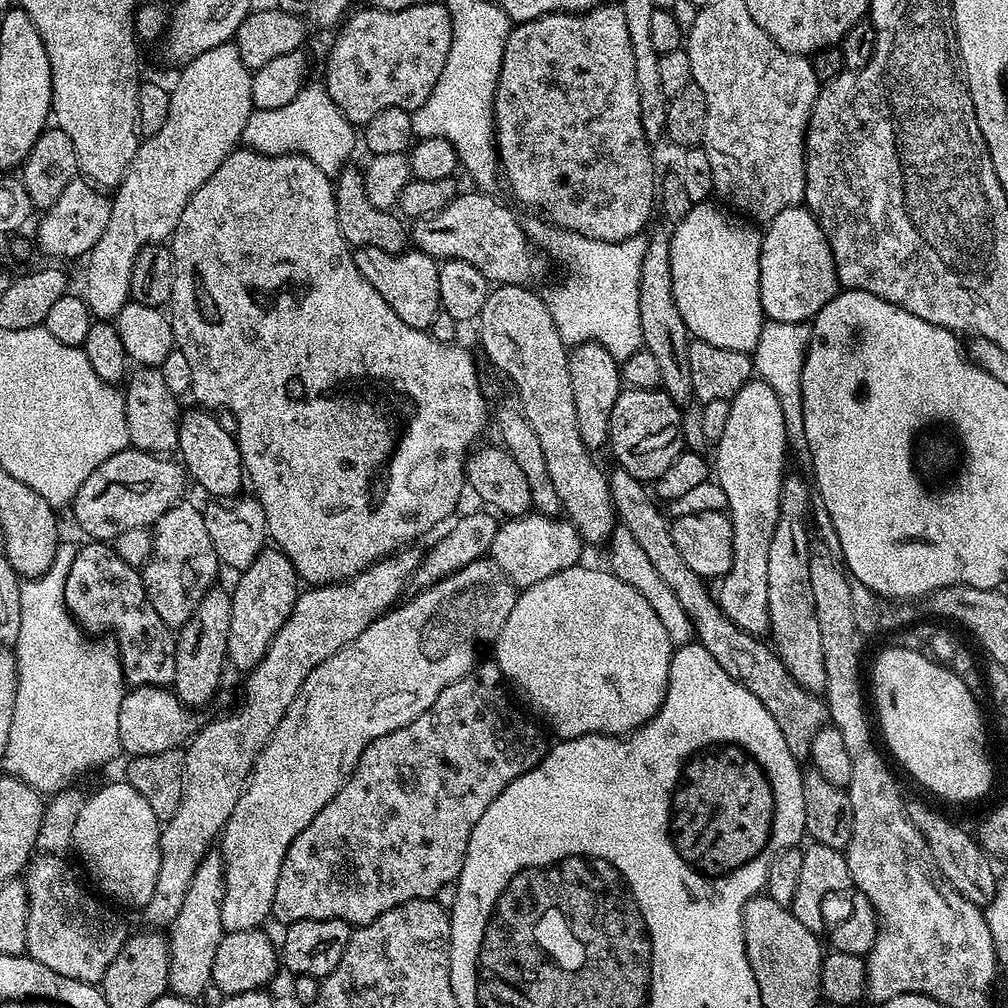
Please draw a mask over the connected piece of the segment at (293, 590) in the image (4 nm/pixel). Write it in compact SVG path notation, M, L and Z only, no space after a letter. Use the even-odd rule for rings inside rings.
M265 546L254 562L239 573L236 588L231 589L232 613L228 635L227 663L236 668L251 670L262 662L274 634L282 630L282 622L290 618L298 595L298 577L290 558L275 546Z

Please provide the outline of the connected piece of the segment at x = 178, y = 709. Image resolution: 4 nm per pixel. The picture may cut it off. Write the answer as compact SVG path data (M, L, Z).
M153 684L129 687L118 714L120 747L129 757L162 754L162 750L180 748L204 727L206 720L200 715L199 711L187 708L171 687L159 688Z

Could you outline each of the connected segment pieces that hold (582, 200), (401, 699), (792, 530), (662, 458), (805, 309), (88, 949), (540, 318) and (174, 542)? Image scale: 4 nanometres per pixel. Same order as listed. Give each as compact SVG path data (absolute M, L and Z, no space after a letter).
M601 2L597 8L590 8L587 12L551 12L545 16L539 16L533 20L521 20L513 27L508 41L506 42L506 50L502 54L502 70L498 74L498 86L494 94L494 122L496 123L496 154L498 157L499 167L502 169L502 180L508 183L508 188L512 191L512 196L520 204L525 204L528 208L541 208L543 215L549 221L555 222L559 227L567 228L570 232L577 232L591 240L601 240L602 242L614 242L630 238L631 236L639 236L645 230L648 219L651 218L652 212L654 216L654 205L658 200L658 175L656 176L656 168L652 165L652 152L648 149L650 144L649 137L644 134L642 126L642 114L638 106L638 82L634 82L634 50L630 50L630 33L626 31L626 14L622 14L619 3Z
M485 558L470 562L470 566L462 566L462 570L450 574L434 586L417 591L415 595L416 597L409 604L401 603L385 612L383 616L379 616L373 624L366 626L366 630L362 630L362 634L358 634L358 638L354 638L354 642L350 642L342 650L338 650L333 656L323 660L311 672L306 678L306 682L302 682L294 702L290 702L282 722L278 722L274 734L268 740L268 745L261 750L260 757L254 762L252 773L248 776L248 783L244 786L244 793L238 798L238 806L234 806L234 814L230 814L222 833L222 839L219 841L221 844L218 844L218 851L224 857L224 897L220 905L222 906L222 926L225 933L260 928L263 920L267 921L271 917L274 890L278 890L278 874L282 870L286 850L290 850L290 842L294 842L294 838L298 834L302 834L302 830L306 830L306 826L310 826L310 822L316 817L318 810L322 810L322 806L326 806L326 802L330 802L330 798L334 798L334 794L338 794L338 790L348 780L348 777L355 772L356 763L360 761L366 746L370 746L370 742L414 722L414 718L418 718L418 714L422 714L426 710L430 710L430 706L434 706L434 698L438 698L438 694L442 690L446 690L446 686L458 682L458 678L462 678L476 667L478 663L476 652L482 651L484 644L491 645L495 641L506 618L510 618L510 610L514 610L518 589L504 575L498 565L493 564L491 559Z
M792 474L785 475L784 481L781 484L781 506L780 513L778 514L777 526L774 528L773 538L770 541L769 561L767 563L767 581L769 582L769 626L768 632L772 640L770 639L771 647L775 653L779 656L781 662L784 664L786 670L793 676L794 682L798 686L805 689L805 691L815 694L823 693L826 686L826 662L822 658L822 638L818 631L818 618L816 617L816 611L814 610L814 590L810 590L810 547L808 548L808 524L804 519L808 516L808 488L810 492L810 484L803 480L800 476L792 476Z
M625 387L614 411L610 414L610 434L608 444L616 455L615 463L634 474L634 478L654 482L685 451L682 408L676 405L660 388L642 390Z
M803 206L782 210L782 214L767 221L761 242L760 292L761 310L768 320L803 324L815 318L822 306L835 298L838 281L830 246L826 242L808 244L820 239L820 227Z
M40 854L26 869L28 885L28 921L26 954L42 966L50 966L62 978L74 978L83 984L99 985L106 966L122 950L130 929L112 908L103 904L99 895L91 896L63 855Z
M523 284L493 287L486 302L482 302L478 317L480 344L489 362L512 379L520 395L524 417L542 445L542 455L546 457L546 467L558 493L563 515L578 530L585 545L603 545L618 524L608 478L605 469L596 465L592 457L595 455L582 442L582 434L578 434L574 386L570 386L568 369L569 349L554 326L554 318L550 318L545 297L535 296L532 292L535 291Z
M181 499L152 525L152 556L142 569L144 589L150 606L158 610L158 618L166 627L179 630L198 610L198 602L217 583L216 571L221 571L220 559L214 554L214 542L206 530L206 518L199 507Z

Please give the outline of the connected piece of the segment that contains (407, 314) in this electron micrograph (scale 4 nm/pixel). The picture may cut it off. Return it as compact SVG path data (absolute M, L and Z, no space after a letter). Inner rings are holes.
M357 248L354 252L356 265L361 274L390 302L394 314L406 322L406 326L414 326L425 330L431 329L436 315L442 311L440 306L440 264L432 256L419 250L403 252L387 252L373 248Z

